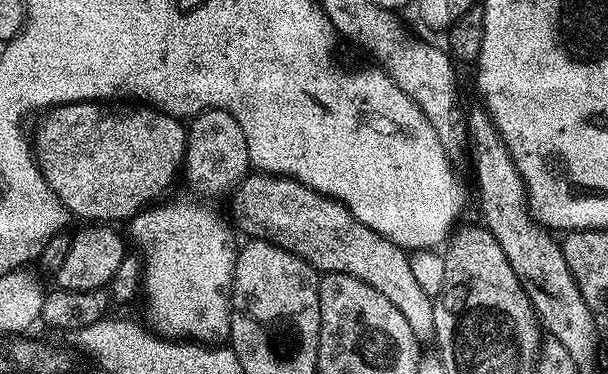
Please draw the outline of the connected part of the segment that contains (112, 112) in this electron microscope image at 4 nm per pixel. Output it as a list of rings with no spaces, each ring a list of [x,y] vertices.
[[[93,101],[91,103],[66,103],[63,107],[55,108],[48,117],[49,119],[41,125],[38,131],[38,141],[36,140],[37,162],[40,164],[40,168],[50,185],[50,189],[54,189],[58,201],[62,201],[62,205],[68,210],[69,216],[76,218],[77,215],[78,218],[84,219],[80,221],[99,221],[104,225],[116,221],[112,219],[131,221],[137,214],[159,200],[156,198],[175,181],[176,174],[179,173],[180,175],[182,168],[185,166],[188,137],[185,124],[172,115],[157,111],[154,107],[147,105],[105,105],[100,101]]]

